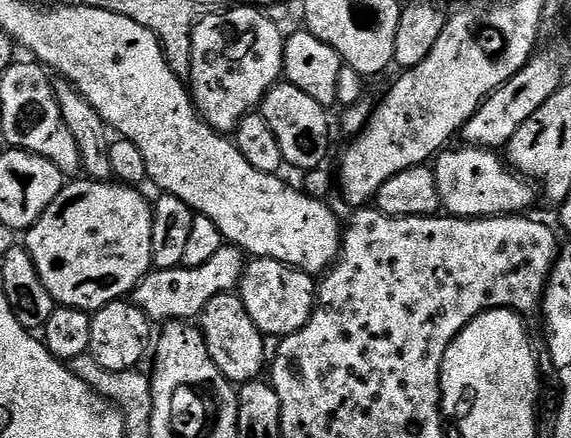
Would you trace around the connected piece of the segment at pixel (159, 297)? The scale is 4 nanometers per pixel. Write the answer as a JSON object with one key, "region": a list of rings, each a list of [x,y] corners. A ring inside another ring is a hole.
{"region":[[[224,245],[199,267],[182,266],[164,271],[148,271],[134,289],[133,302],[155,325],[172,321],[195,321],[203,314],[205,305],[209,305],[213,297],[230,295],[238,288],[244,266],[244,252],[237,247]]]}

